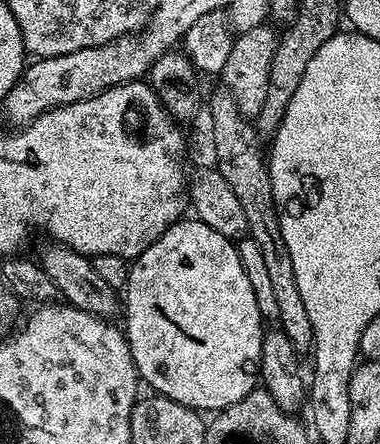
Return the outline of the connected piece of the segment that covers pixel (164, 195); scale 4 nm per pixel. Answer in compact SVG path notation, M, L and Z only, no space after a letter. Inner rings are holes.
M146 81L133 83L121 83L115 87L109 87L90 99L76 101L72 105L57 107L42 114L46 119L46 232L55 243L62 243L79 251L81 255L93 257L100 253L112 253L119 255L121 259L133 261L137 255L144 253L148 245L152 245L159 239L173 223L177 223L182 210L188 207L188 175L182 172L182 163L178 158L186 147L186 139L182 131L175 125L172 116L161 103L158 102L158 94ZM134 107L150 107L146 111L146 131L142 128L142 115Z

